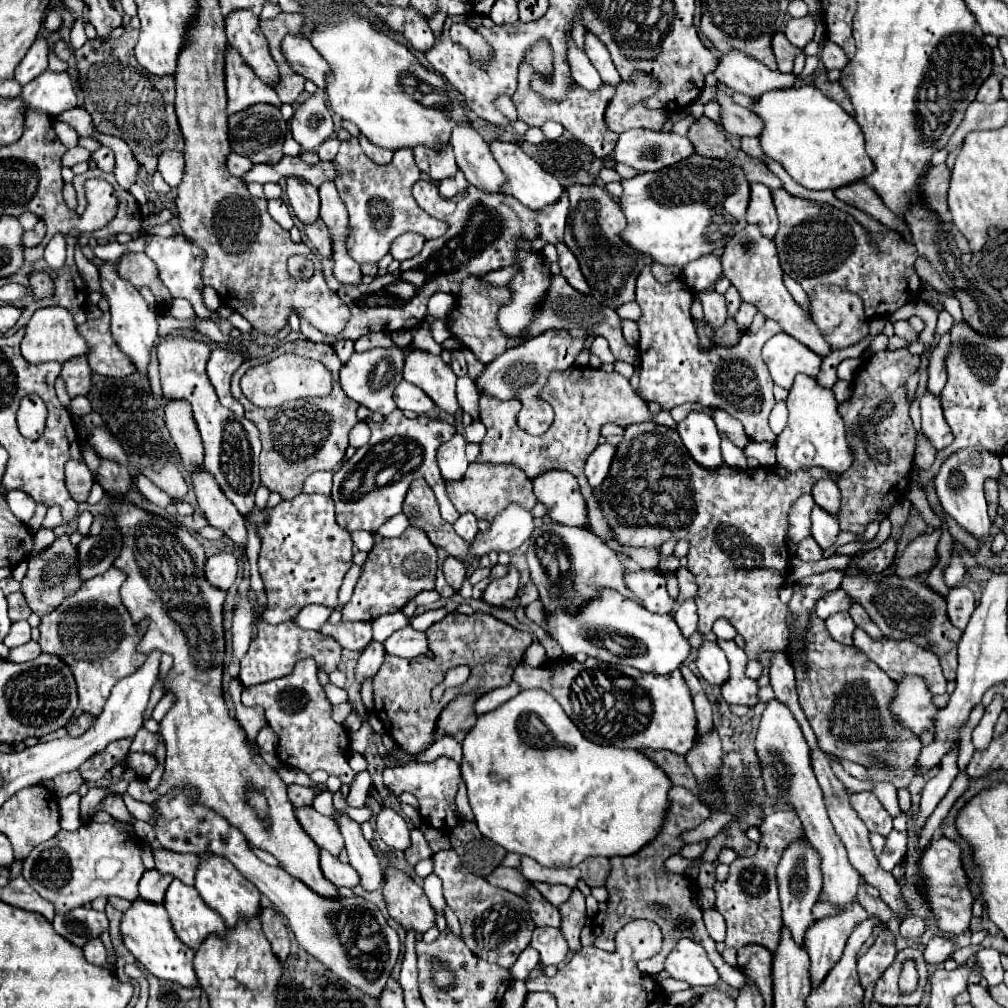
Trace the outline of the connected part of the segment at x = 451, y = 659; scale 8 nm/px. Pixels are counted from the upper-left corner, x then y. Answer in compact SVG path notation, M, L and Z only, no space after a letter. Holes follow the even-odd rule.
M448 613L442 621L426 629L428 653L418 655L414 659L400 659L394 655L386 655L382 669L378 669L374 677L374 713L382 721L386 733L394 741L398 741L402 749L410 753L426 749L432 743L432 733L438 713L458 693L468 693L472 689L476 689L478 693L488 693L512 681L512 673L516 665L522 661L526 647L532 643L532 635L510 627L504 621L500 623L480 621L478 617L480 617L478 613L474 615ZM456 665L470 667L468 681L456 689L446 689L442 699L434 703L430 697L432 687L438 685L444 679L446 671Z

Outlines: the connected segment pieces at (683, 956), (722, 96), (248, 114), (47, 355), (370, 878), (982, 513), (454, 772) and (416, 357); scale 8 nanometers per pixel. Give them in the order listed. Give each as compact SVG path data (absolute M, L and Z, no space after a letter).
M680 939L672 953L666 957L664 971L692 987L708 987L718 981L718 971L708 959L704 947L696 941Z
M716 87L712 101L720 105L720 127L726 133L738 135L738 137L744 137L744 135L758 137L760 135L760 129L762 129L760 117L756 117L750 109L736 105L722 87Z
M252 105L240 113L230 115L230 147L234 153L250 157L252 163L278 163L282 159L282 145L286 139L288 123L282 119L278 107L272 105Z
M64 307L38 309L26 325L26 335L22 339L22 355L28 363L46 363L46 361L64 363L72 357L82 357L86 351L88 345L76 331L76 323Z
M336 811L336 823L340 827L340 833L346 841L346 851L350 857L350 865L358 871L360 875L360 885L366 891L374 891L380 887L382 881L382 869L380 869L380 861L374 855L370 843L364 839L360 825L356 821L352 821L346 813Z
M974 447L974 449L960 449L958 453L952 453L946 459L946 463L942 465L940 473L936 475L936 491L938 491L938 499L944 507L944 511L962 529L966 529L974 539L978 539L982 543L990 537L990 529L992 529L992 521L986 511L986 499L984 499L982 485L988 477L998 479L1000 473L1002 473L1000 457L990 451L982 451L982 449Z
M438 757L432 763L412 763L404 767L394 767L394 769L384 769L384 785L392 795L402 795L402 793L412 793L416 795L420 803L420 813L424 821L436 829L452 829L458 823L456 815L456 791L460 783L460 769L458 765L448 759L448 757Z
M414 351L406 357L406 365L402 377L418 385L430 399L434 399L436 407L446 413L458 411L456 401L456 375L450 365L446 365L438 355L426 351Z

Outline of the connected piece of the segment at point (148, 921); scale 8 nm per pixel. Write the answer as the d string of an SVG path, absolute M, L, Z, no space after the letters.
M142 897L134 899L130 903L130 907L122 913L120 933L122 933L124 947L154 977L166 979L166 981L176 981L176 983L180 983L184 987L194 987L194 983L196 983L196 973L194 973L194 967L192 967L194 951L190 947L186 947L182 941L178 941L176 933L172 931L168 913L166 913L162 903L152 903L152 901L146 901Z

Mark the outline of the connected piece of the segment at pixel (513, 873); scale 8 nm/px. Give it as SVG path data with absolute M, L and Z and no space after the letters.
M498 867L494 873L490 873L490 877L484 877L490 885L512 891L516 895L522 895L528 887L528 881L522 877L522 873L518 869L508 869L508 867Z

